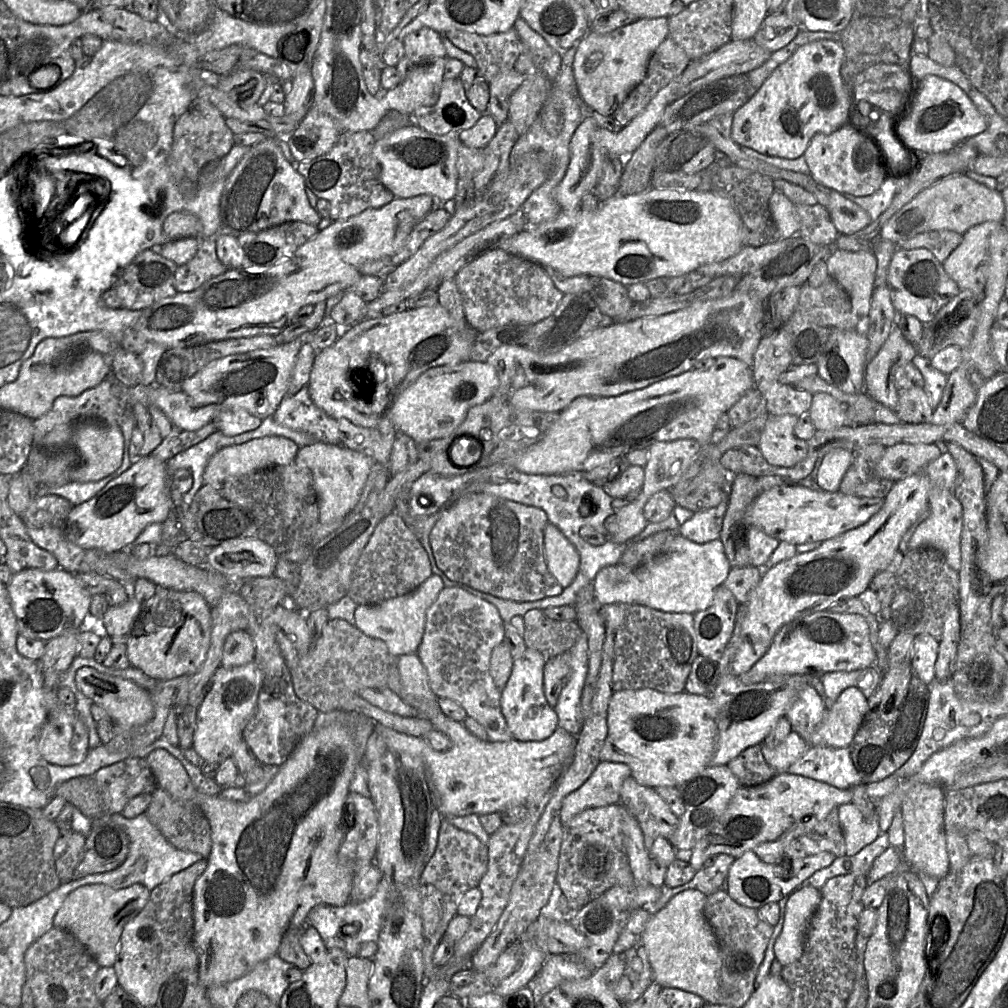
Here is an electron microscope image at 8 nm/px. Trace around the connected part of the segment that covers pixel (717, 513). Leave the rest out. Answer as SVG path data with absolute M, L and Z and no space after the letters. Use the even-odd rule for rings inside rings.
M726 501L705 511L695 512L690 519L679 526L677 534L698 544L717 540L720 536L725 512Z

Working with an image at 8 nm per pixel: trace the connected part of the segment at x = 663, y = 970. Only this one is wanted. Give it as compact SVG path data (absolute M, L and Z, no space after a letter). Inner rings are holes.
M688 889L673 896L657 913L651 916L641 942L645 947L653 971L653 981L662 988L679 988L702 997L707 1004L718 1004L722 956L716 935L704 916L707 896L695 889Z

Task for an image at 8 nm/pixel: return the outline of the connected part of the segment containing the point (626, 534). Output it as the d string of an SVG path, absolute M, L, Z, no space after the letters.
M641 491L635 501L616 512L618 527L616 533L611 536L612 541L627 545L635 541L648 524L643 514L647 501L645 494Z

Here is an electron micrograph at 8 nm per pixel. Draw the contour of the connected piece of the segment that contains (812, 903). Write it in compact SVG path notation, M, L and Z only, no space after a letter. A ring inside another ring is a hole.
M798 886L789 894L783 927L774 944L775 959L782 966L801 957L806 932L820 900L820 890L813 886Z

